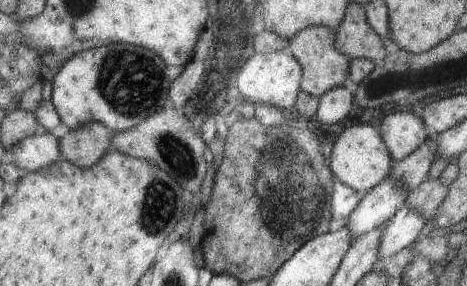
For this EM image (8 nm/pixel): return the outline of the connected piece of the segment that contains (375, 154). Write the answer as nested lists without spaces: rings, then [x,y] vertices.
[[[361,123],[345,128],[337,137],[327,162],[336,179],[330,197],[330,210],[334,224],[345,221],[359,205],[366,191],[380,184],[390,175],[393,168],[393,159],[378,128]]]

